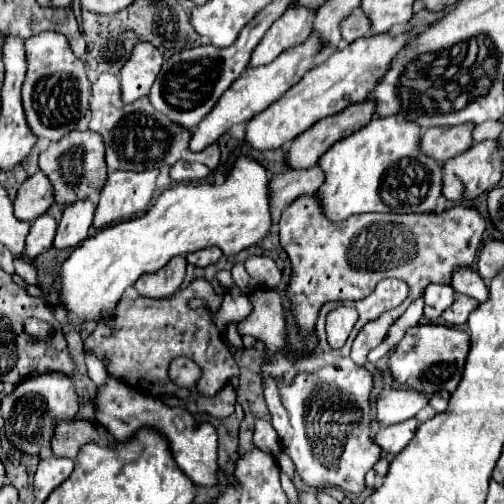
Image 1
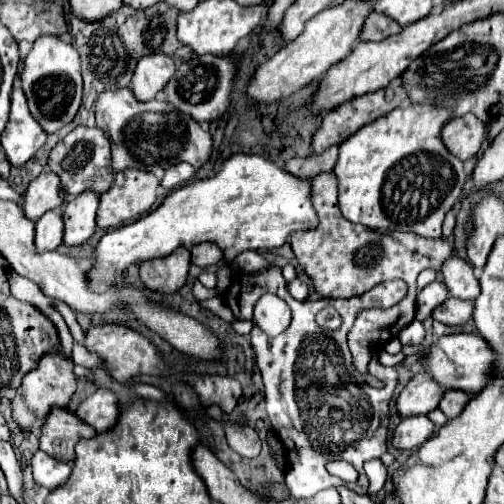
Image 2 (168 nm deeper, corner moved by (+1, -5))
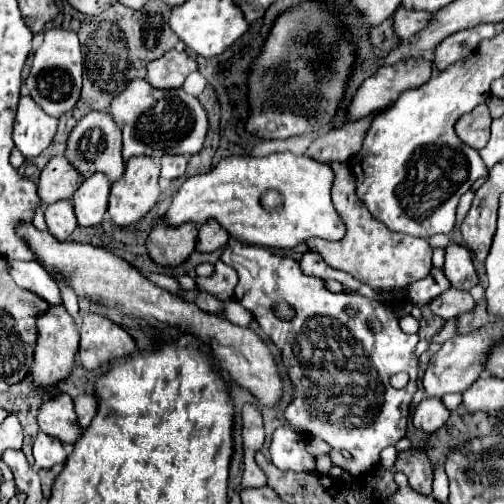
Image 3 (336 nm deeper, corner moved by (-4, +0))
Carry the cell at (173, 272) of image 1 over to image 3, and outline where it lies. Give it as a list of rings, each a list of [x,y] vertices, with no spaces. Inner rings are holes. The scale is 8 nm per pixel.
[[[193,223],[181,227],[157,225],[147,239],[147,253],[157,265],[177,267],[193,253],[197,241],[197,227]]]

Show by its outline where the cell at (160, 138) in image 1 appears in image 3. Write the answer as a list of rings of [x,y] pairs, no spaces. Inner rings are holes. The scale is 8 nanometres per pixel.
[[[143,79],[131,81],[111,101],[111,117],[123,131],[123,159],[147,155],[155,161],[163,155],[197,155],[203,149],[209,129],[205,109],[197,97],[183,89],[155,89]]]

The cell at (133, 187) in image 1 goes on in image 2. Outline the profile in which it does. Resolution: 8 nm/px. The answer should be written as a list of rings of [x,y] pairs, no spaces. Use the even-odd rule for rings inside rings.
[[[122,170],[108,192],[100,196],[96,224],[104,230],[118,228],[130,220],[144,216],[156,202],[158,178],[148,170]]]

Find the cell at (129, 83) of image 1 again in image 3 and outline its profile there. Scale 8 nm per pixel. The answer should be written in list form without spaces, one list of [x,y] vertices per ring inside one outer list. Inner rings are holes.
[[[171,49],[147,65],[147,81],[155,85],[155,89],[175,89],[181,87],[185,77],[193,71],[197,71],[195,59]]]

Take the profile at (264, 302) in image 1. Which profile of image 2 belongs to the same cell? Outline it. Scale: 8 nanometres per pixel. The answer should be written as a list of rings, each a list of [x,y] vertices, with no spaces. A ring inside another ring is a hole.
[[[268,266],[254,274],[240,274],[234,278],[230,288],[224,294],[228,306],[234,316],[240,320],[252,320],[252,310],[258,298],[266,292],[276,294],[282,300],[288,300],[292,308],[292,324],[278,338],[268,338],[258,326],[252,328],[252,348],[256,354],[256,364],[266,380],[266,410],[270,416],[272,430],[282,442],[286,464],[286,486],[294,498],[312,498],[324,488],[340,486],[342,480],[328,474],[328,460],[346,460],[358,470],[358,480],[354,482],[354,490],[358,494],[366,494],[368,478],[364,474],[362,464],[372,458],[380,458],[388,450],[388,424],[390,424],[390,400],[394,396],[394,388],[398,384],[398,370],[384,368],[378,360],[378,348],[372,350],[372,360],[368,364],[368,372],[374,378],[380,378],[386,386],[382,390],[370,388],[364,382],[364,376],[354,368],[352,354],[346,344],[346,334],[350,332],[356,314],[362,308],[388,308],[402,300],[406,284],[404,282],[382,282],[374,286],[374,290],[354,296],[350,300],[306,300],[298,302],[290,296],[288,284],[278,266]],[[326,306],[334,306],[342,314],[342,326],[336,330],[322,330],[314,316]],[[350,382],[358,384],[358,390],[344,390]]]

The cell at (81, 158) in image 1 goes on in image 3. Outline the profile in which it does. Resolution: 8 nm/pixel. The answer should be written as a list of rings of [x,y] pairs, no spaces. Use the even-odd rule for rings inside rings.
[[[91,111],[69,133],[65,157],[83,179],[91,177],[93,173],[107,173],[109,181],[117,181],[125,171],[125,163],[121,159],[121,129],[109,115]]]

